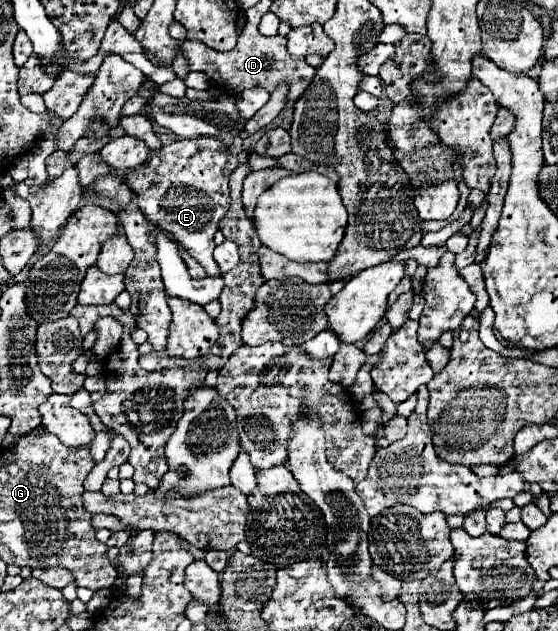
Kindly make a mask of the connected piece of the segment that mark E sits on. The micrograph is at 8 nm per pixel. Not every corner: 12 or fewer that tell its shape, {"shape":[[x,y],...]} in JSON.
{"shape":[[214,137],[162,145],[124,177],[146,219],[208,275],[230,207]]}

